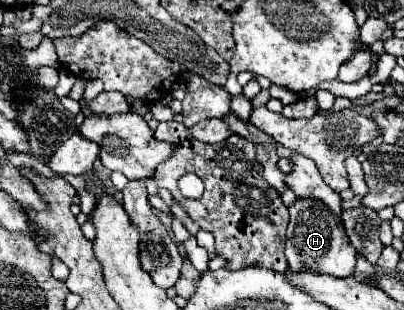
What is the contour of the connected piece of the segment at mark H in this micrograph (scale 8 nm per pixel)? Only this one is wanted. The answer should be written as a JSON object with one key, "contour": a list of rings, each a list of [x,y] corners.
{"contour":[[[296,200],[290,208],[290,224],[286,234],[286,258],[292,272],[322,272],[336,278],[352,276],[356,266],[356,250],[348,242],[344,230],[330,214],[330,210],[318,200]]]}

